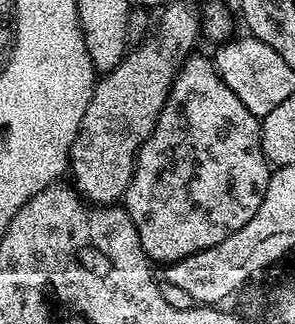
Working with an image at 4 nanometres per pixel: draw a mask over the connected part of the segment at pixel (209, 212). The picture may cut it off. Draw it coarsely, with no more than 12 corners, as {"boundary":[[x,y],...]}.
{"boundary":[[209,56],[178,66],[126,214],[154,263],[240,231],[272,172]]}

